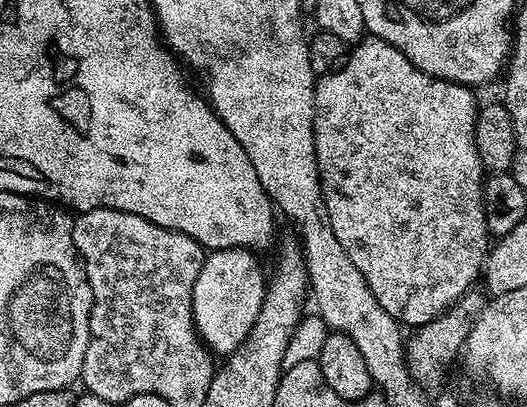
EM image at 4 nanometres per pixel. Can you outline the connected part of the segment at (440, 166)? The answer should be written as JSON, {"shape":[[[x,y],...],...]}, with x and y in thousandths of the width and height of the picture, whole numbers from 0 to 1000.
{"shape":[[[706,84],[668,111],[645,165],[615,179],[594,219],[598,388],[605,408],[613,496],[628,536],[628,565],[636,565],[643,604],[658,614],[658,634],[674,644],[674,663],[681,663],[681,673],[696,683],[696,703],[704,703],[704,722],[712,722],[719,752],[727,752],[727,762],[734,762],[734,771],[742,771],[742,781],[750,781],[763,801],[797,801],[846,767],[873,727],[880,727],[903,700],[898,698],[903,688],[907,695],[920,654],[920,631],[928,624],[932,582],[913,484],[917,415],[901,369],[901,290],[909,246],[898,238],[898,226],[899,219],[888,206],[865,206],[803,182],[803,172],[789,167],[765,130]]]}

